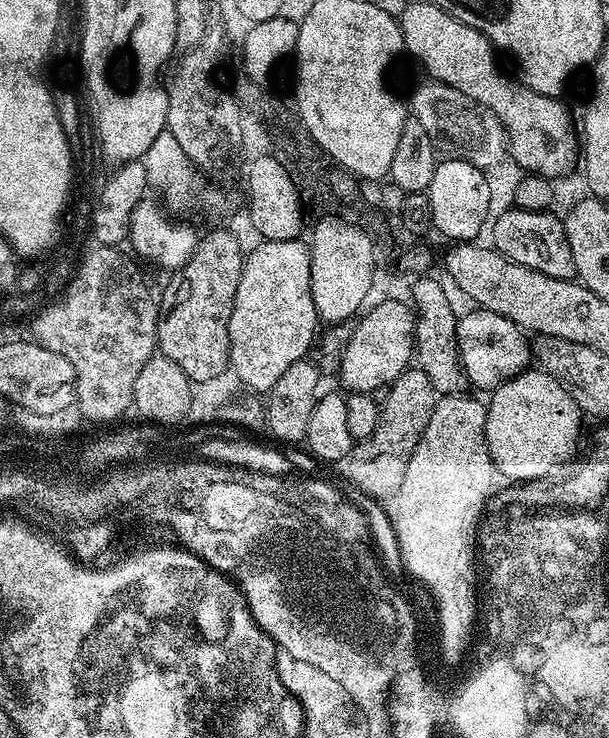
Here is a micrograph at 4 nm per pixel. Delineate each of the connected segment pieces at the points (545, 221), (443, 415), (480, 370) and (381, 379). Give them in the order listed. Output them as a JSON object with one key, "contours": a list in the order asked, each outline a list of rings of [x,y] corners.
{"contours":[[[[512,206],[509,207],[509,212],[504,212],[501,214],[500,217],[497,218],[496,220],[496,225],[495,220],[494,223],[491,225],[492,228],[492,240],[491,243],[494,245],[496,251],[502,253],[506,258],[510,258],[514,262],[518,262],[522,266],[530,266],[530,270],[538,270],[542,274],[546,274],[550,278],[562,278],[563,280],[572,280],[573,277],[575,277],[576,271],[574,270],[574,258],[570,254],[570,242],[566,238],[566,230],[564,229],[564,222],[563,219],[558,215],[557,217],[555,216],[555,211],[549,210],[546,212],[535,212],[534,210],[522,210],[521,208]]],[[[468,395],[440,396],[437,399],[434,406],[434,414],[430,414],[430,422],[426,426],[426,430],[422,434],[422,438],[410,458],[410,466],[406,466],[406,478],[402,478],[402,490],[398,490],[398,494],[390,504],[392,526],[396,532],[397,544],[403,555],[403,561],[410,565],[409,575],[417,582],[420,580],[428,581],[428,584],[432,585],[433,591],[436,591],[437,596],[432,600],[435,605],[435,623],[438,625],[438,633],[444,639],[444,652],[448,660],[460,656],[461,649],[464,648],[465,641],[468,640],[469,621],[472,621],[472,597],[470,574],[468,573],[468,539],[470,538],[470,531],[472,531],[473,521],[476,520],[476,514],[480,511],[480,503],[488,494],[488,489],[492,487],[492,480],[494,480],[494,474],[492,474],[494,461],[492,461],[492,455],[488,449],[486,430],[484,429],[486,408],[483,403],[479,404],[474,397]]],[[[473,307],[471,311],[465,316],[463,313],[456,322],[460,364],[471,387],[473,384],[476,388],[495,390],[499,384],[519,376],[533,363],[532,345],[524,329],[510,322],[510,318],[502,318],[502,314],[494,314],[485,308]]],[[[384,300],[372,309],[369,307],[355,321],[352,337],[346,346],[346,354],[342,354],[342,362],[338,369],[338,377],[340,376],[341,382],[349,388],[349,393],[379,393],[387,389],[389,384],[393,384],[413,363],[416,347],[416,313],[407,303],[405,304],[400,300]]]]}

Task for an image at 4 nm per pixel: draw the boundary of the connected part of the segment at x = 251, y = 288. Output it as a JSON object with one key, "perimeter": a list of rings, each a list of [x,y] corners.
{"perimeter":[[[303,239],[291,240],[290,242],[274,242],[273,240],[260,240],[257,248],[253,252],[249,251],[244,258],[242,266],[242,278],[238,278],[238,290],[234,294],[234,306],[230,310],[230,326],[228,327],[228,359],[230,361],[231,371],[236,371],[236,376],[248,388],[260,392],[256,394],[267,394],[274,386],[274,382],[278,382],[278,378],[282,378],[283,372],[294,366],[294,362],[305,359],[309,355],[308,351],[313,351],[314,341],[318,336],[318,317],[316,307],[314,306],[314,294],[310,294],[310,250],[308,244]]]}

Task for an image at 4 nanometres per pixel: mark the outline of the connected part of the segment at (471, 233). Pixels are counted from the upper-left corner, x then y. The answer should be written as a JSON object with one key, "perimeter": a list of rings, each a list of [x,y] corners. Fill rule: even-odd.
{"perimeter":[[[441,159],[434,170],[434,178],[428,187],[428,201],[432,211],[432,227],[448,239],[448,242],[472,242],[489,223],[488,211],[492,208],[492,188],[488,185],[489,173],[465,160]]]}

